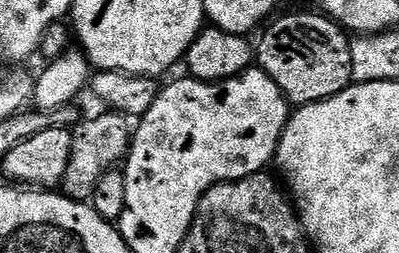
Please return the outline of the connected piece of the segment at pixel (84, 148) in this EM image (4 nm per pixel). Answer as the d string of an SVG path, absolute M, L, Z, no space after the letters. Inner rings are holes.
M105 113L94 119L82 118L72 128L71 161L67 163L67 173L63 173L63 181L59 188L60 194L74 199L77 203L89 203L97 192L99 181L114 170L129 154L131 146L131 123L120 113ZM130 123L130 127L129 127Z

